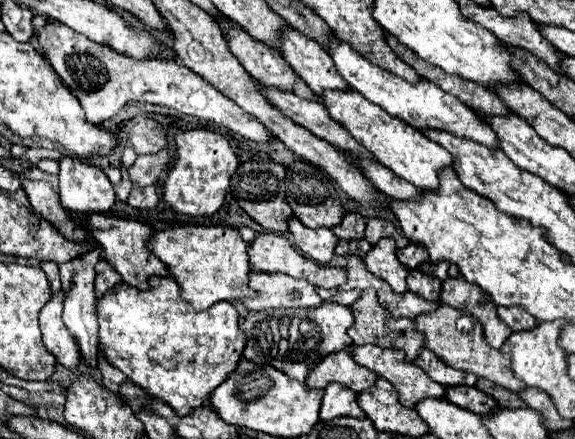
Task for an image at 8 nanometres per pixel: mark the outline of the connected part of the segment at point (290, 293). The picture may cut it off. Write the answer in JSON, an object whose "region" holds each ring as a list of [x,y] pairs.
{"region":[[[253,271],[249,285],[259,291],[259,297],[243,299],[249,311],[263,311],[271,307],[319,307],[323,303],[311,283],[283,273]]]}

